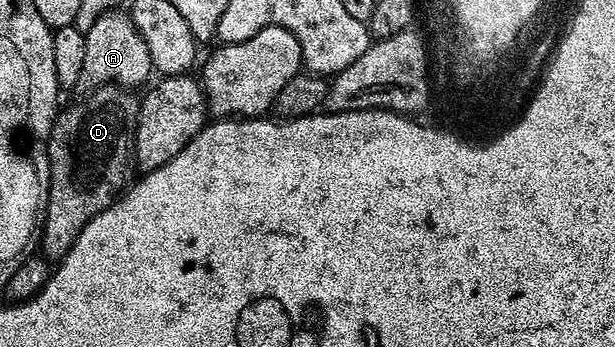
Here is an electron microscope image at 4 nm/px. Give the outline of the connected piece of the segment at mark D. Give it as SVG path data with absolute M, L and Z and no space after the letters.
M102 85L83 101L70 105L57 114L50 137L46 140L46 154L50 160L50 189L46 193L44 216L40 221L41 256L57 263L70 250L72 243L88 227L90 220L100 211L117 201L131 180L130 168L135 168L134 136L138 122L139 98L133 97L129 88L120 85Z

